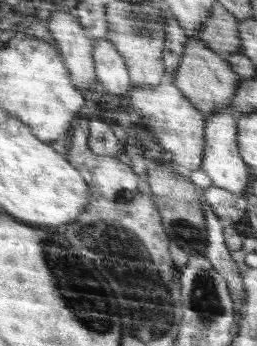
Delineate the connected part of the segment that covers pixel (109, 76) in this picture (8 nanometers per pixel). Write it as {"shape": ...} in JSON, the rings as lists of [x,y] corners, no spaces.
{"shape":[[[103,37],[93,45],[93,62],[96,80],[108,93],[127,97],[131,91],[132,79],[127,63],[118,49],[112,46],[109,38]]]}

